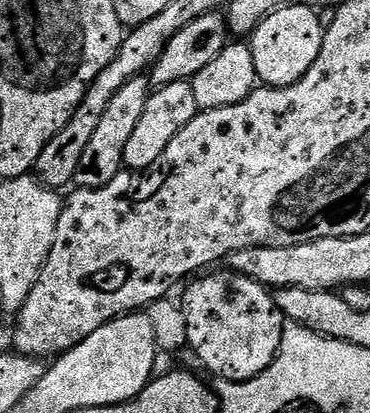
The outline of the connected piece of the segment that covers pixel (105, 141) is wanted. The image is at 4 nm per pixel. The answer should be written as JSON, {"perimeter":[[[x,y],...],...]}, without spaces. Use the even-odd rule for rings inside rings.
{"perimeter":[[[145,75],[133,76],[132,79],[108,102],[108,110],[104,110],[104,118],[100,118],[100,127],[88,142],[84,150],[84,158],[80,158],[76,184],[78,188],[103,188],[116,174],[124,168],[124,149],[128,146],[128,138],[140,123],[140,114],[144,114],[146,103],[150,97],[152,85]]]}

